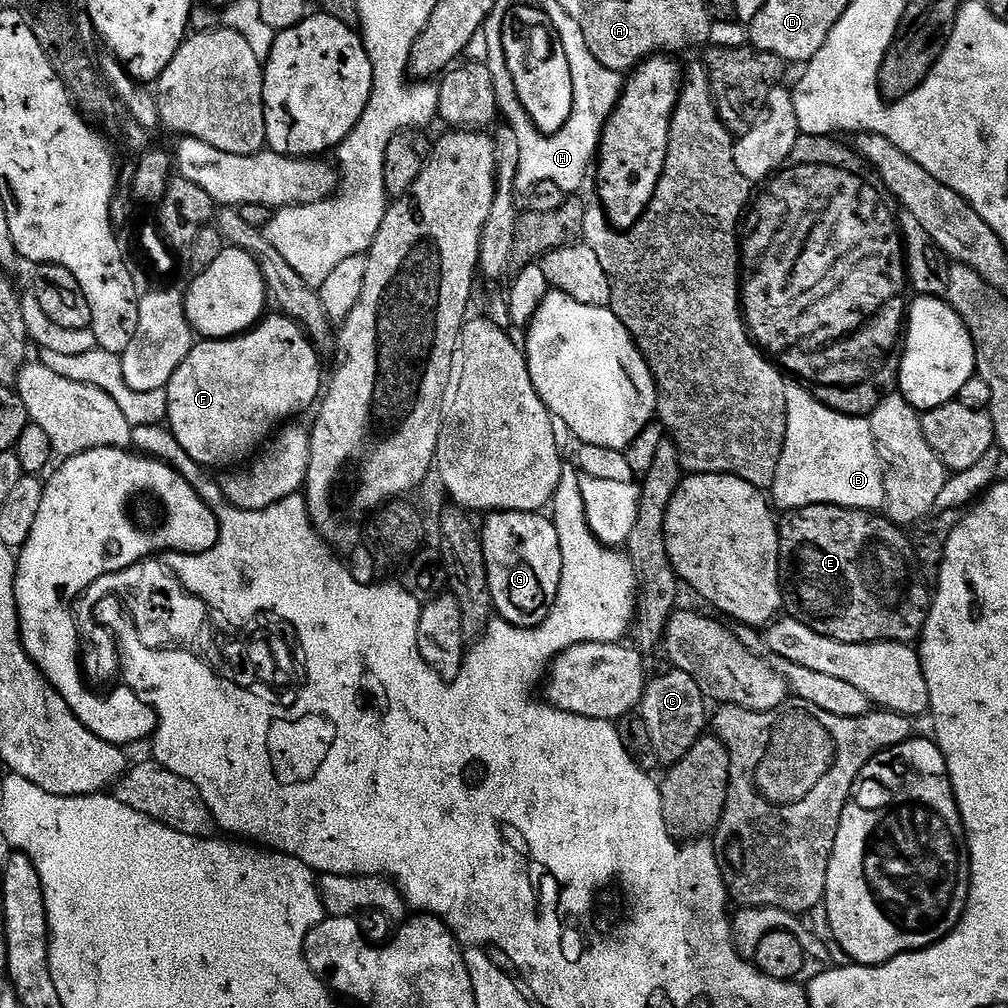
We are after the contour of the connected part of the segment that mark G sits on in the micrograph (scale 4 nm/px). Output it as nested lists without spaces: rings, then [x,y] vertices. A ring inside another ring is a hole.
[[[490,512],[482,524],[488,585],[499,619],[516,628],[536,628],[547,620],[564,583],[564,545],[559,527],[540,512]]]

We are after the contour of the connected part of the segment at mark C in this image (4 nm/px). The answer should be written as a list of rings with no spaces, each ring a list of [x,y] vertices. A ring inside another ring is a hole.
[[[679,670],[653,675],[645,689],[644,699],[640,701],[638,716],[644,719],[648,728],[656,728],[656,748],[664,755],[665,765],[679,763],[684,755],[705,735],[710,724],[706,693],[699,682],[689,673]]]

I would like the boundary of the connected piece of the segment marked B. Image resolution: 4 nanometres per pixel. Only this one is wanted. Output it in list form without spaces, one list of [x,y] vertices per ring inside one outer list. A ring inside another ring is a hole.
[[[793,391],[789,395],[788,429],[784,450],[780,455],[776,481],[770,489],[771,499],[777,509],[785,508],[788,514],[795,514],[801,508],[809,508],[815,504],[833,504],[843,508],[880,510],[885,507],[887,501],[885,477],[886,465],[877,444],[875,430],[872,429],[868,418],[847,416],[834,411],[833,408],[827,408],[811,391]]]

